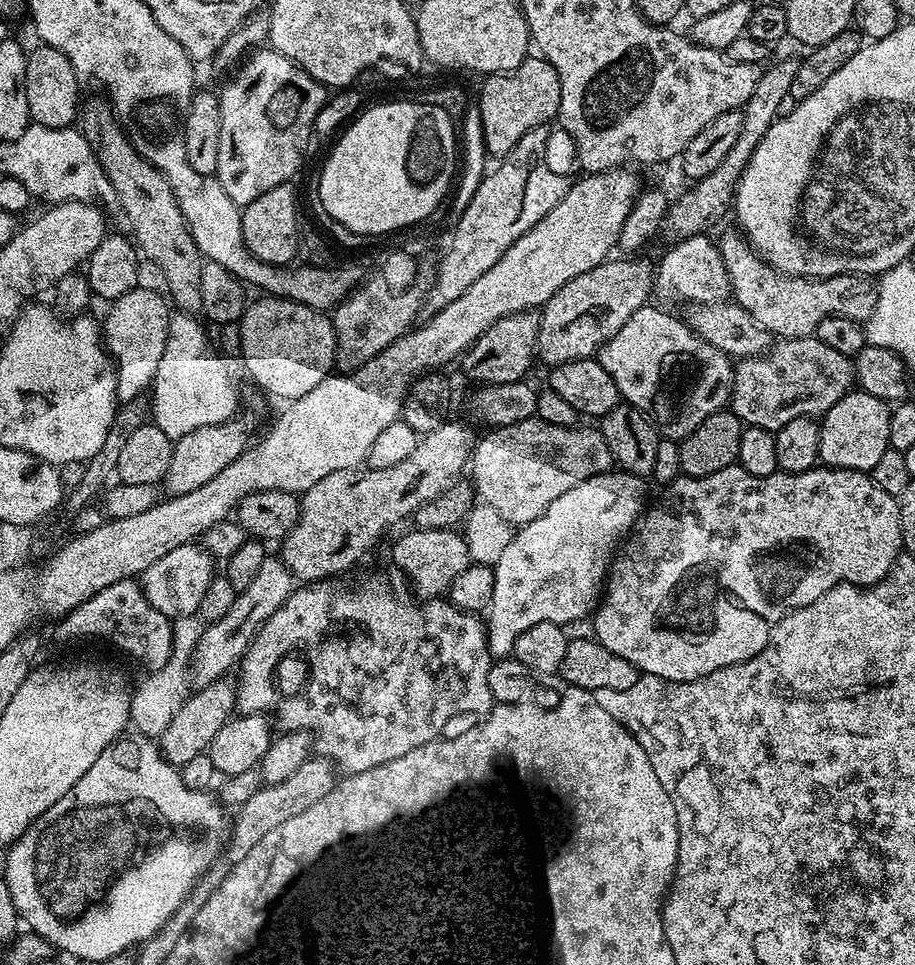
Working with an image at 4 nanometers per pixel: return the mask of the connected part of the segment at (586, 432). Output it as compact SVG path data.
M539 418L514 422L504 427L493 427L489 436L481 435L476 447L472 449L470 461L470 483L475 495L485 504L498 510L506 522L513 526L528 524L538 518L570 486L578 486L578 482L586 482L591 476L601 476L613 467L614 461L606 446L606 438L595 428L580 428L581 426L554 426Z

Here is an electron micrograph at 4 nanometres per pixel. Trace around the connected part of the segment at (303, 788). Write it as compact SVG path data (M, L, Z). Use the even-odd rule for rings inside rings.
M310 758L290 774L290 778L277 784L267 784L260 788L248 799L245 804L239 805L240 812L230 824L230 835L226 841L226 856L228 852L229 861L241 860L247 852L258 843L270 830L282 826L282 822L294 818L294 814L302 814L302 810L310 810L316 802L326 798L326 794L337 783L337 769L333 761L327 758Z

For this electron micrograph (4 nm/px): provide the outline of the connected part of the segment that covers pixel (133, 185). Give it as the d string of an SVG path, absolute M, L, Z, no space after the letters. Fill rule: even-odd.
M85 99L78 124L90 142L116 202L119 202L130 226L129 233L145 259L153 261L163 273L165 291L173 307L188 315L197 315L201 308L201 266L203 257L189 232L170 184L152 164L143 160L124 134L107 99Z

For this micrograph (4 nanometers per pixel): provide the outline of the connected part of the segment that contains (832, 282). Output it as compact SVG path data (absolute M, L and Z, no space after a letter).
M735 235L726 237L724 241L721 239L718 244L720 257L728 275L728 287L735 303L743 306L750 314L750 318L754 318L754 322L758 322L758 326L762 326L772 333L773 337L793 340L813 335L818 322L822 322L822 318L827 316L845 316L851 320L866 322L874 314L878 294L873 277L859 276L853 272L848 276L826 276L823 278L787 276L785 272L779 272L778 269L768 265L765 260L760 259L752 251L751 244L744 239L743 235Z

